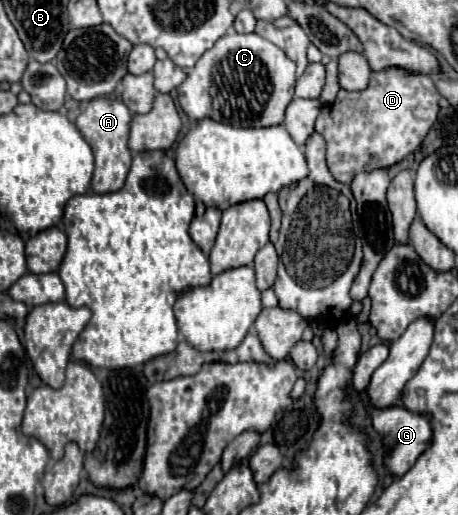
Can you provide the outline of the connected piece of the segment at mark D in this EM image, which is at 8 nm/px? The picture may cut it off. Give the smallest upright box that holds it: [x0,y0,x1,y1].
[315,68,439,184]

